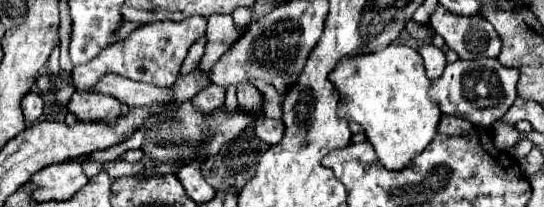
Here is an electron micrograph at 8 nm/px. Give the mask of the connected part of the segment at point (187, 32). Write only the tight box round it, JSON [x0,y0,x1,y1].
[72,17,206,91]

